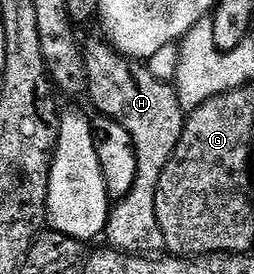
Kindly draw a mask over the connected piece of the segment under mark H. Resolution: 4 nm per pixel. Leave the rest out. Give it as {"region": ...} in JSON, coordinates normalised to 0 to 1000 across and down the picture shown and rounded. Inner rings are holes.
{"region":[[[390,142],[354,150],[327,193],[346,266],[339,350],[362,361],[390,420],[425,423],[496,467],[539,562],[539,646],[524,686],[492,719],[453,734],[425,788],[421,887],[465,920],[630,927],[650,901],[614,763],[622,664],[717,507],[732,412],[673,303],[614,285],[579,230],[488,204],[421,142]]]}

